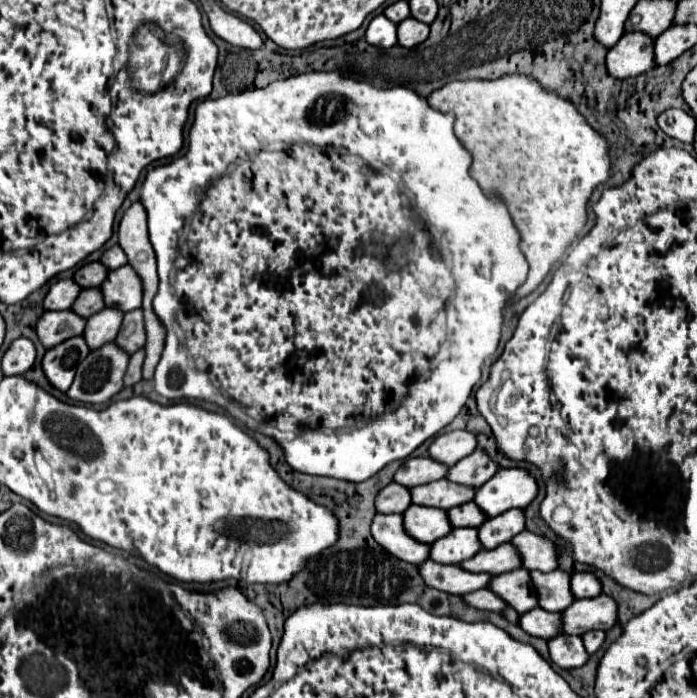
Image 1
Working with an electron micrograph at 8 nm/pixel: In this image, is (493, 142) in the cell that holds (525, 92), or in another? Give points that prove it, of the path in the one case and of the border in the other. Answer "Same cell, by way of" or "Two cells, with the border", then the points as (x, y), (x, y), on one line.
Same cell, by way of (521, 121), (509, 129)

